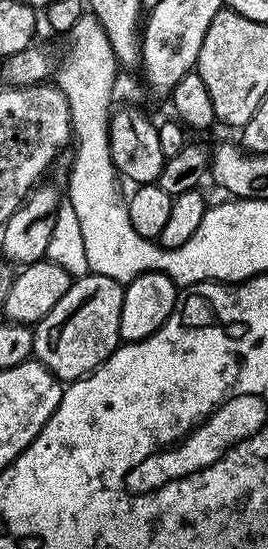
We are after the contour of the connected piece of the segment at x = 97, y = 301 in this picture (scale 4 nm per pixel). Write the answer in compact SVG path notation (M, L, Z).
M89 273L82 278L75 278L70 284L68 293L52 305L52 313L48 313L34 327L34 354L49 371L63 381L83 379L91 375L94 370L119 347L120 340L120 309L122 308L123 284L112 281L112 277L100 277Z

